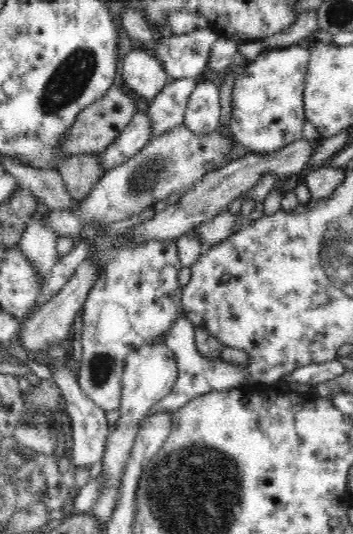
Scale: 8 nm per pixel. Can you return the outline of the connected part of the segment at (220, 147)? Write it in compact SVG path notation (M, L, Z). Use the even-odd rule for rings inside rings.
M184 124L176 126L167 134L152 138L136 155L117 167L106 171L90 195L82 201L76 201L76 209L59 211L48 209L42 220L52 228L56 235L64 238L80 237L84 224L90 222L112 223L137 216L154 207L158 201L164 201L172 193L184 193L192 190L209 172L220 170L224 163L232 160L228 152L232 149L230 139L220 134L220 130L196 135Z

